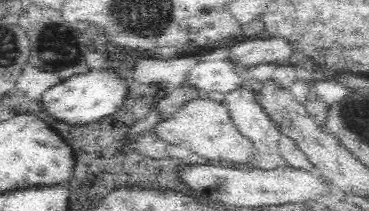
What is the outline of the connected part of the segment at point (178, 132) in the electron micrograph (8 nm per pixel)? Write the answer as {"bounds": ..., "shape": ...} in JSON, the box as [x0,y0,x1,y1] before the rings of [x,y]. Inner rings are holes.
{"bounds":[154,95,256,166],"shape":[[[203,95],[187,101],[178,111],[174,111],[162,120],[154,129],[160,139],[165,139],[172,145],[186,145],[196,155],[206,159],[228,159],[234,163],[249,163],[251,166],[256,155],[255,143],[236,130],[228,108],[223,104]]]}

